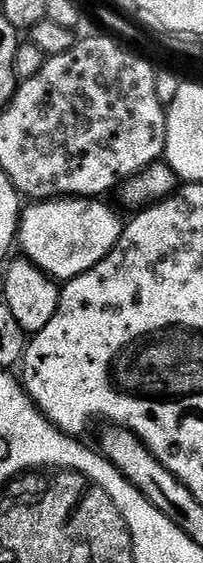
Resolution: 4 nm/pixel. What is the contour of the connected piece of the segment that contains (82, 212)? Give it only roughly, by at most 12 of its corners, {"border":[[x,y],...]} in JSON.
{"border":[[98,197],[21,208],[21,254],[55,281],[92,269],[122,231]]}

